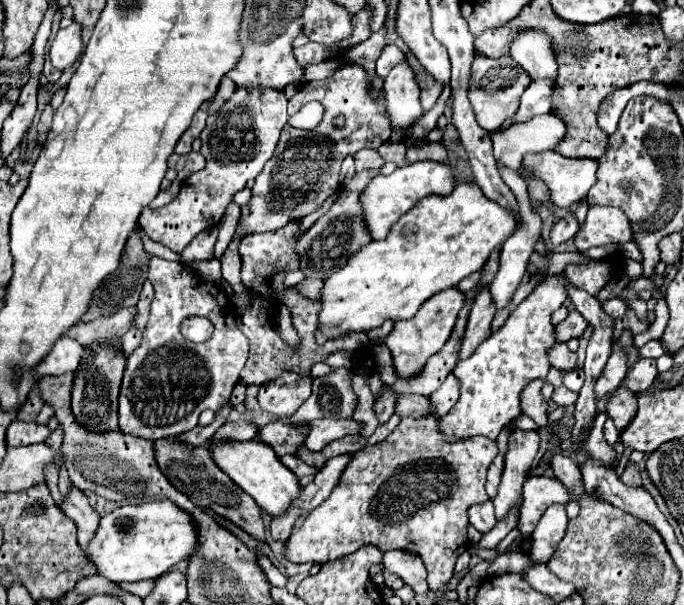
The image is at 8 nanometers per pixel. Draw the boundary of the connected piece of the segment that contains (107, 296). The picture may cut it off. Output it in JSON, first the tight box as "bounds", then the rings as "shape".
{"bounds":[82,229,150,321],"shape":[[[136,229],[128,237],[128,243],[126,243],[122,259],[120,259],[120,267],[112,275],[108,275],[102,281],[102,285],[96,289],[96,293],[92,297],[92,303],[90,303],[90,309],[88,309],[88,315],[84,315],[82,321],[94,321],[94,319],[98,319],[102,315],[116,313],[120,307],[136,305],[138,303],[138,295],[142,291],[142,285],[144,285],[144,281],[148,277],[148,259],[150,259],[150,255],[144,249],[144,243],[142,243],[142,237],[140,237],[140,229]]]}

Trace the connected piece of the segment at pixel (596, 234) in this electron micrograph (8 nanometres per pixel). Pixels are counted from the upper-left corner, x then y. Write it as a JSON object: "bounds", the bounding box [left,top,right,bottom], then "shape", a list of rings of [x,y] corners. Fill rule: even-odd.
{"bounds":[574,207,632,251],"shape":[[[590,207],[584,227],[576,233],[574,243],[578,251],[588,251],[590,247],[600,247],[606,243],[622,245],[632,241],[632,223],[616,207]]]}

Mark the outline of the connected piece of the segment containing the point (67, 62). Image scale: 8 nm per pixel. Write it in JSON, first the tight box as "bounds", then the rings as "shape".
{"bounds":[50,23,82,71],"shape":[[[72,23],[66,29],[60,29],[50,45],[50,61],[58,71],[68,69],[82,51],[82,29],[78,23]]]}

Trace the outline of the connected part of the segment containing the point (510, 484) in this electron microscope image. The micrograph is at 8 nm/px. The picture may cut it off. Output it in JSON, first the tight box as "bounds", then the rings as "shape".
{"bounds":[492,429,540,521],"shape":[[[522,429],[512,431],[508,453],[504,459],[502,483],[500,483],[498,495],[492,499],[498,521],[504,521],[512,509],[520,509],[522,483],[538,453],[538,443],[540,443],[540,437],[536,431],[522,431]]]}

